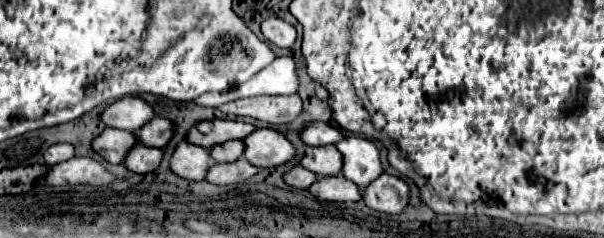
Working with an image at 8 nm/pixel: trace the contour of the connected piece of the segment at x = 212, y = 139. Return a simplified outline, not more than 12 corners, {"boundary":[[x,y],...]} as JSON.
{"boundary":[[211,120],[209,132],[195,126],[185,138],[211,148],[227,140],[243,140],[255,130],[247,122]]}

